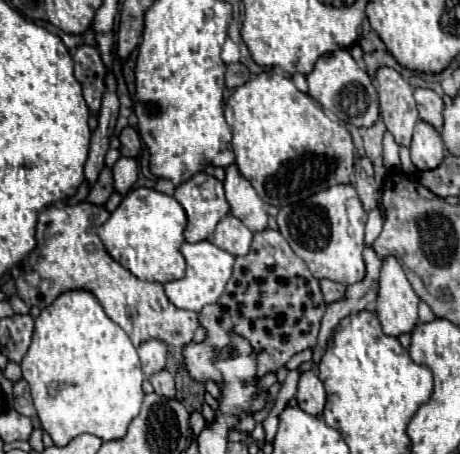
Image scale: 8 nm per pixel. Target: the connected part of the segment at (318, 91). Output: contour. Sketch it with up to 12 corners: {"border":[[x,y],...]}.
{"border":[[347,49],[319,57],[309,95],[343,123],[371,127],[379,101]]}

